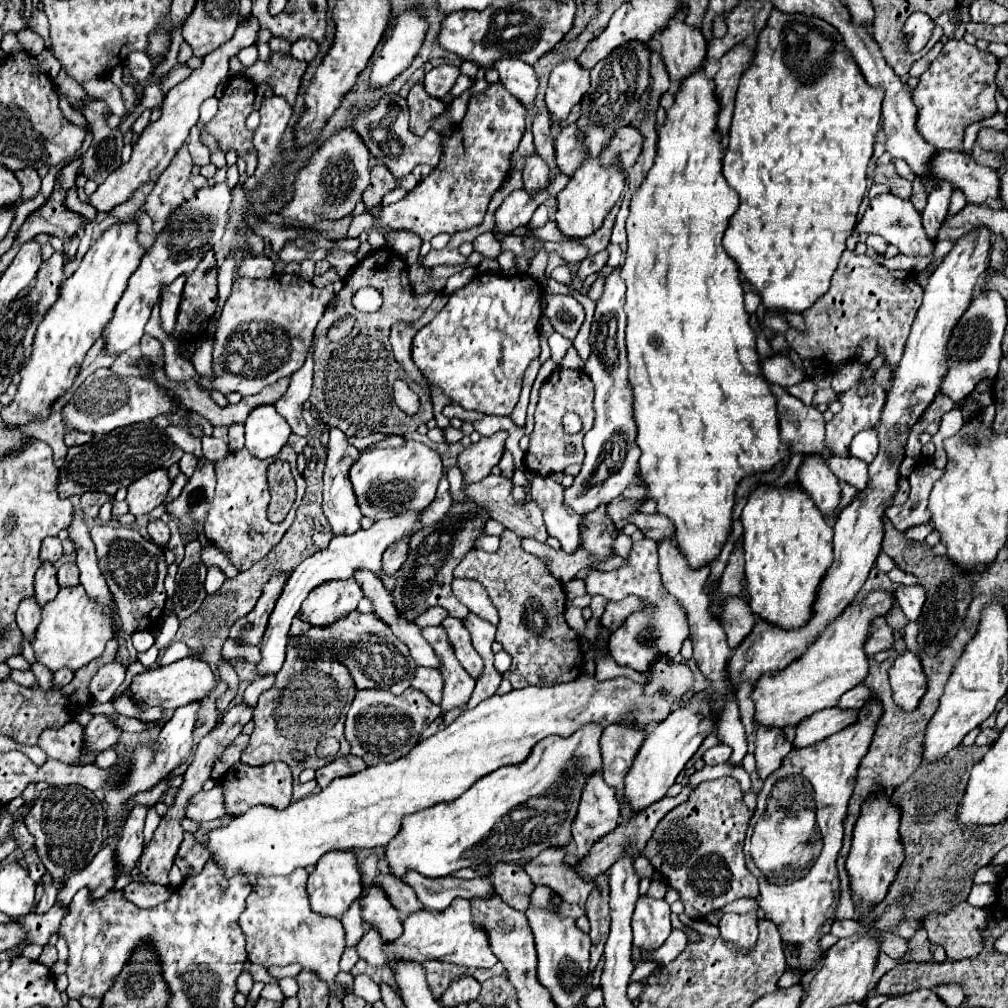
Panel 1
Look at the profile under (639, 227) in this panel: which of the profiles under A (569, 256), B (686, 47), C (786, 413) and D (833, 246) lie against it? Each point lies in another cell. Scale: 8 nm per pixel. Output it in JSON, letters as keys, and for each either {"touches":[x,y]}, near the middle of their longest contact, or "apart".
{"A":"apart","B":{"touches":[691,75]},"C":{"touches":[777,421]},"D":{"touches":[731,215]}}

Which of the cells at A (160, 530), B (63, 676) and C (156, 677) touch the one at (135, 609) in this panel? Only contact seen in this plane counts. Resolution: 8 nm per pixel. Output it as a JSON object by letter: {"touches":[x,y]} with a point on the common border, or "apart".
{"A":{"touches":[157,544]},"B":"apart","C":"apart"}

